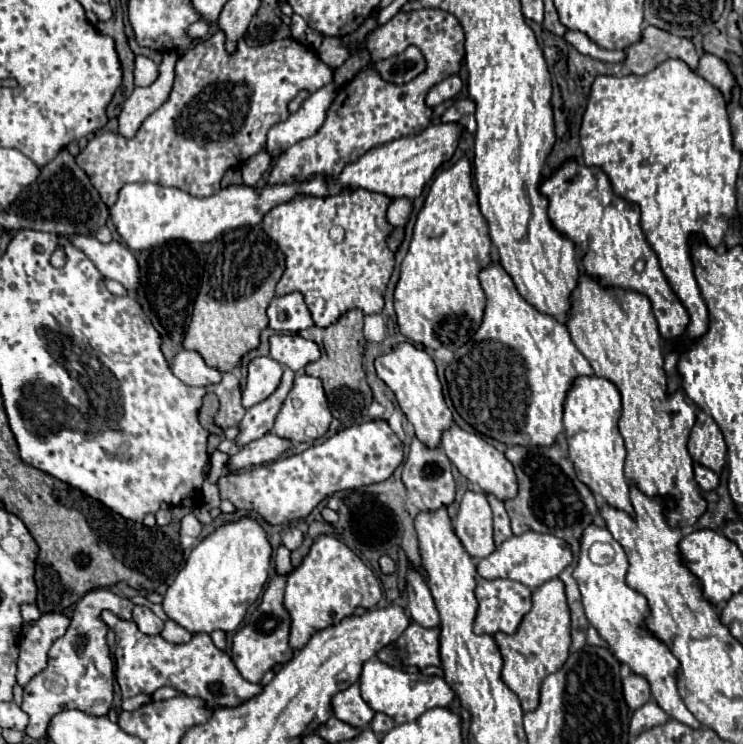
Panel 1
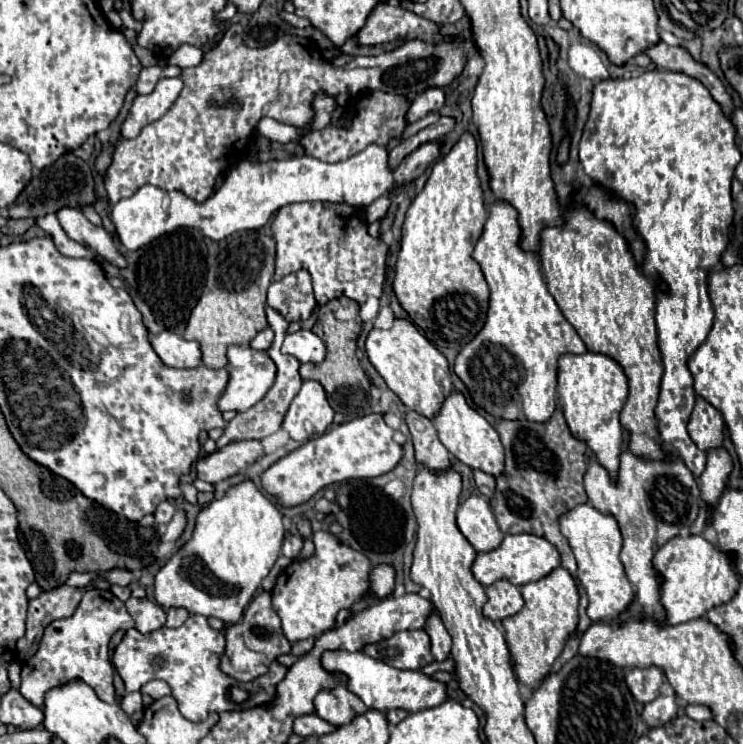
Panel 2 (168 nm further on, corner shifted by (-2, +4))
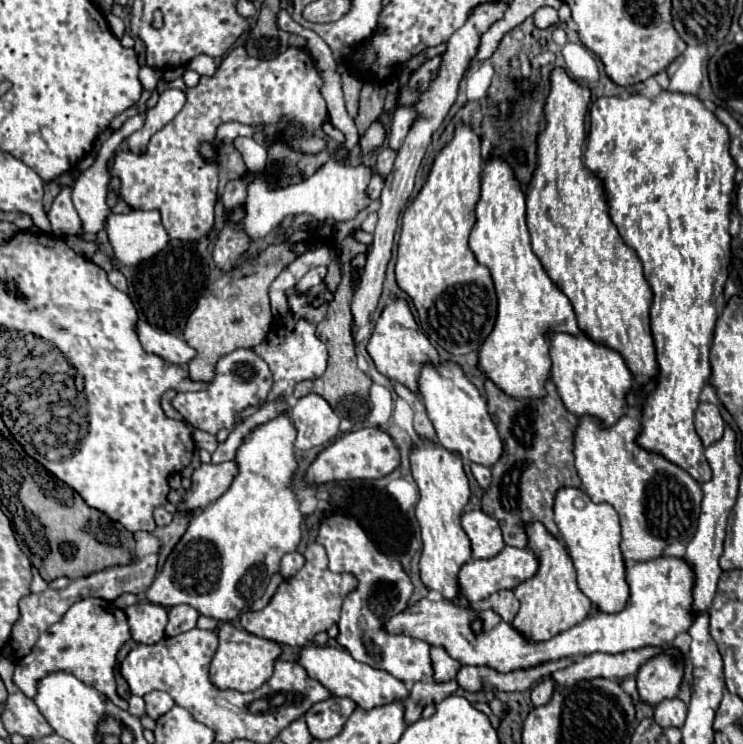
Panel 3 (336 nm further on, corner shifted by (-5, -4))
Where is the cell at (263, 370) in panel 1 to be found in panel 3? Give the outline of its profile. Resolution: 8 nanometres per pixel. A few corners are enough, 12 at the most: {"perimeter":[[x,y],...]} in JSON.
{"perimeter":[[251,349],[217,361],[205,389],[171,405],[217,435],[271,391],[271,371]]}

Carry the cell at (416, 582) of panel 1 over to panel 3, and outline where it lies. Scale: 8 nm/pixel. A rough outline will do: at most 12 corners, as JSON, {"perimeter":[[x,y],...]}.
{"perimeter":[[431,647],[433,681],[455,679],[461,663],[443,647]]}

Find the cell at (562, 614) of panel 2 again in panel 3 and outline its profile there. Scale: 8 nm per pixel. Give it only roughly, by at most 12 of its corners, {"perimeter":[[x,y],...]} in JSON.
{"perimeter":[[525,523],[539,559],[515,589],[513,625],[531,641],[571,629],[591,611],[567,547]]}

